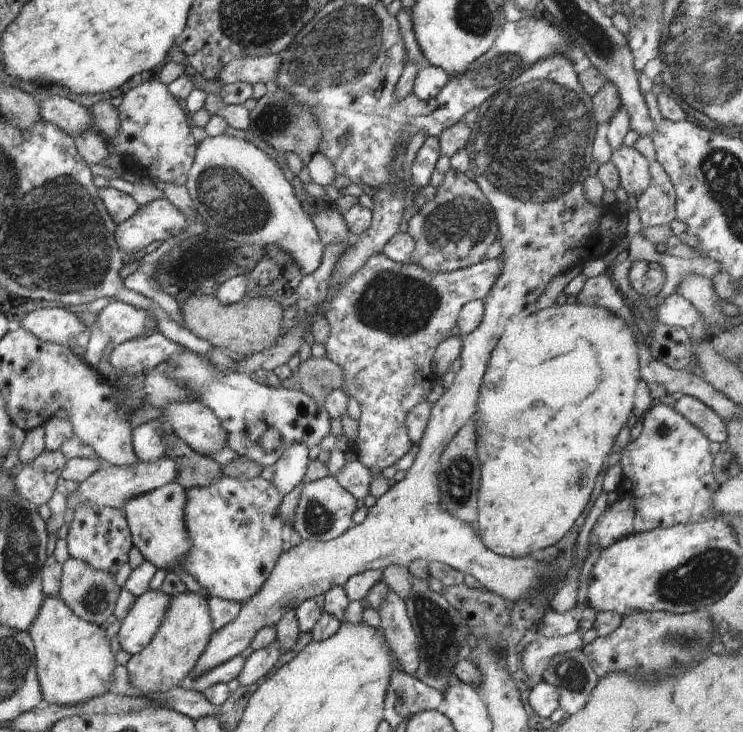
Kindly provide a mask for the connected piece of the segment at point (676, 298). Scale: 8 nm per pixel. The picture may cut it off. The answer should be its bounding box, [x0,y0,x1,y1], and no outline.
[656,293,701,329]

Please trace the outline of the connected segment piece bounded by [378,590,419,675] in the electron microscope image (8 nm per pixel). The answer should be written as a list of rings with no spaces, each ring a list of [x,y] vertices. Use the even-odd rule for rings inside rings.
[[[391,590],[378,613],[387,646],[394,652],[401,670],[413,675],[419,665],[419,644],[405,600]]]

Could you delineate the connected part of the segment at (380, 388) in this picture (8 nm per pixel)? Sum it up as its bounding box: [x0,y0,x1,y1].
[323,252,503,472]

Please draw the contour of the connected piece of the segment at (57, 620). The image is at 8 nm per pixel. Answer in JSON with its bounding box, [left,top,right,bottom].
[27,596,118,707]

